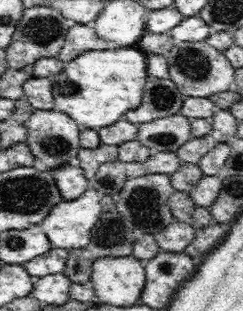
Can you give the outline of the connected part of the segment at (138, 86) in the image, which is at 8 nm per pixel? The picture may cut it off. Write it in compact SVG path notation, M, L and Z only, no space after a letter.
M135 48L86 50L67 62L61 73L51 78L54 109L66 112L81 128L100 130L116 123L127 110L141 104L147 78L147 58Z

